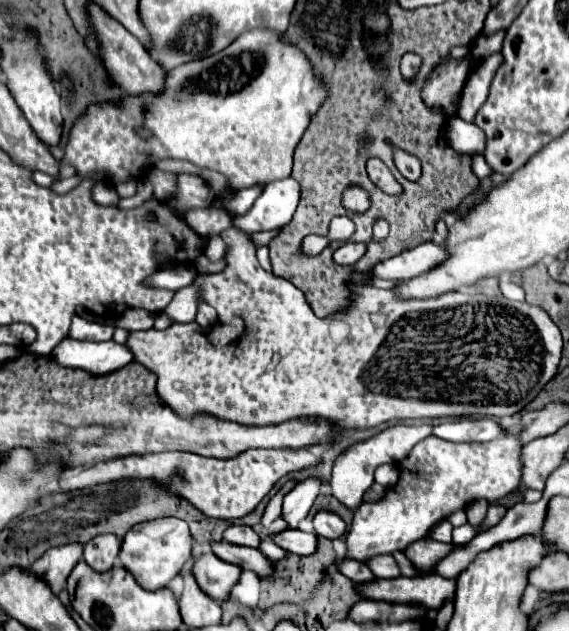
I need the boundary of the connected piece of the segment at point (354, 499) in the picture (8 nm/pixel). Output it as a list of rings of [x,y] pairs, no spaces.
[[[394,426],[394,428],[380,432],[378,436],[374,436],[368,442],[360,442],[356,446],[352,446],[334,464],[332,480],[330,480],[332,496],[338,498],[346,508],[358,510],[358,506],[362,504],[364,492],[374,484],[374,470],[380,464],[400,462],[402,458],[406,458],[406,454],[410,454],[410,450],[418,442],[422,442],[426,436],[430,436],[430,432],[432,432],[432,426]]]

